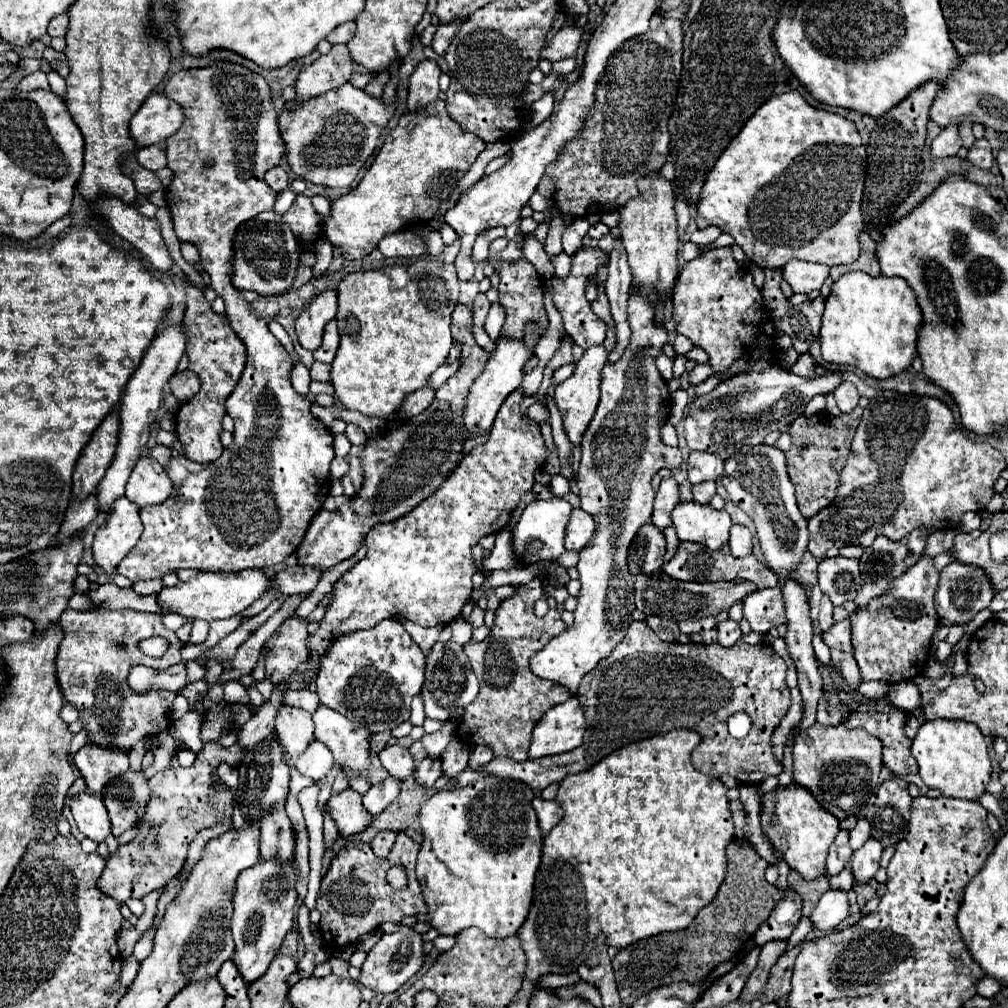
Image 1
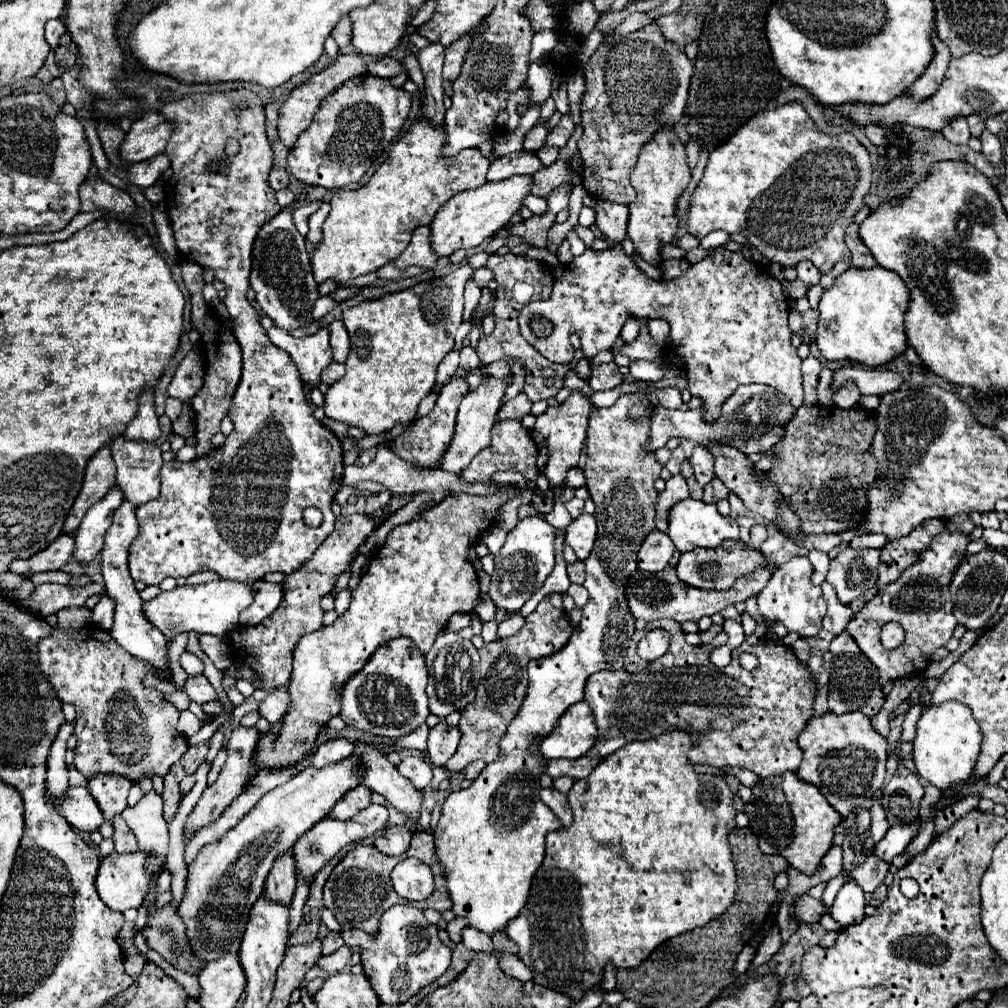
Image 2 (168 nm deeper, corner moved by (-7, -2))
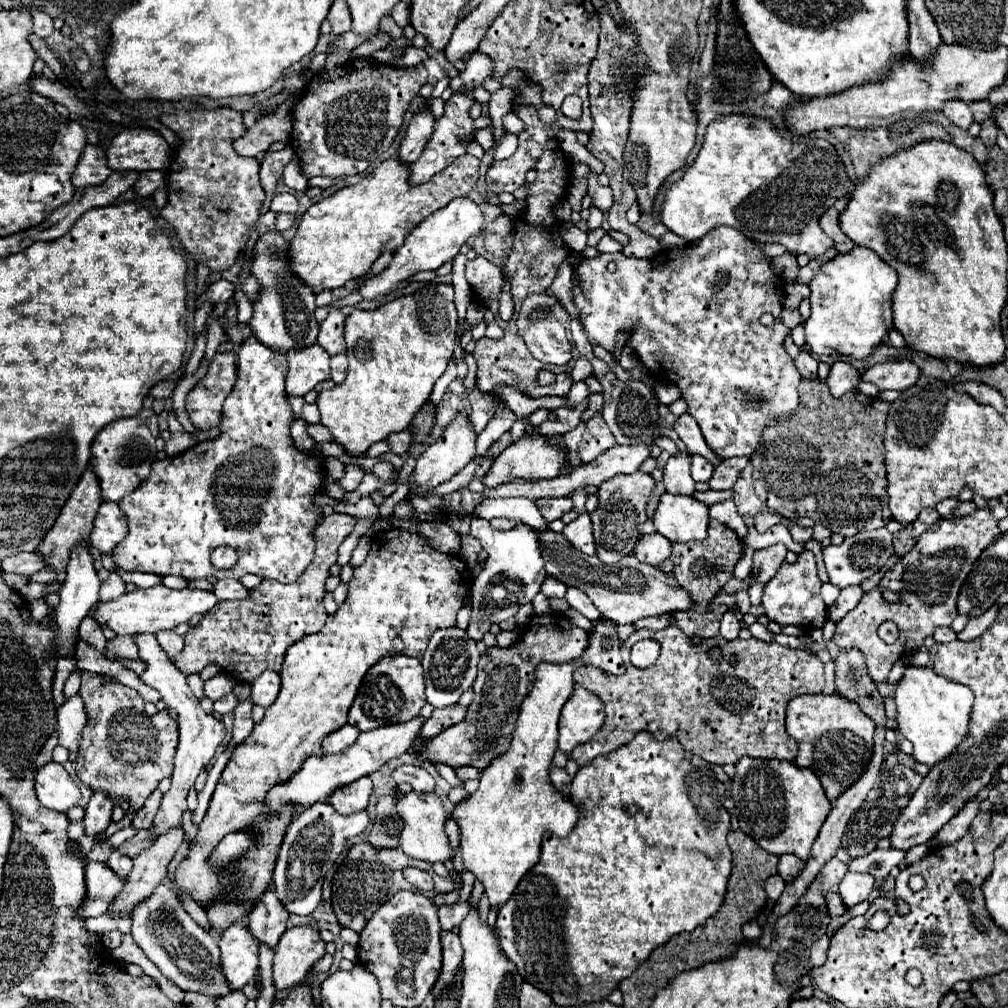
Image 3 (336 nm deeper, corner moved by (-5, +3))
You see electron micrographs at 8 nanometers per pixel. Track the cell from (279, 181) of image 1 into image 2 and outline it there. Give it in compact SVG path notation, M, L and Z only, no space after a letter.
M274 168L272 172L270 172L270 186L274 188L274 190L282 190L282 188L288 188L288 184L290 184L290 178L288 178L288 172L286 170L282 170L282 168Z

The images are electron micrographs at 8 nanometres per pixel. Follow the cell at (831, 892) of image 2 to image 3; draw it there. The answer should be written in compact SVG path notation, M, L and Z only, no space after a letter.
M874 849L866 857L852 859L850 871L872 873L876 879L882 879L882 877L888 877L890 869L894 865L900 865L904 861L904 857L906 857L906 853L900 849Z

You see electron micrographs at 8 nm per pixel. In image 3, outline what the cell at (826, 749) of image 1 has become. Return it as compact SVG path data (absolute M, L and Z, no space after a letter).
M800 695L788 703L786 731L798 743L796 765L812 769L828 799L838 799L866 769L872 757L874 721L854 701L846 701L842 695Z

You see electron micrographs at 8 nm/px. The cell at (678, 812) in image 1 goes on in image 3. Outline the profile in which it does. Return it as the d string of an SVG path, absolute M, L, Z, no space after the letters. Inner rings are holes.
M642 731L630 743L622 745L614 753L596 757L590 765L580 767L578 773L574 775L570 797L580 807L580 819L576 827L564 839L552 833L544 835L540 861L522 877L522 881L518 883L518 889L514 891L514 897L510 897L510 901L506 901L506 905L500 907L498 921L496 921L500 943L504 947L506 957L510 957L516 963L522 979L526 983L532 983L546 995L550 995L554 1005L582 1005L582 1003L592 1003L592 1001L600 1001L608 997L610 991L616 989L622 979L630 977L638 969L638 965L644 963L658 945L664 945L666 939L682 931L694 931L698 925L702 925L708 917L712 917L720 909L726 895L730 869L732 869L732 855L726 843L726 835L730 831L730 815L724 809L726 787L722 781L718 781L716 775L690 777L692 771L694 771L694 765L686 761L684 749L678 739L656 741L654 735ZM698 809L708 809L708 825L706 825L706 819L698 813Z

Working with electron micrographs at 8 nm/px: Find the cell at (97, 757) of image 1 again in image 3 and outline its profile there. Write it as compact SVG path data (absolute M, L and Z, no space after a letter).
M94 793L84 815L84 833L88 837L100 837L106 827L110 825L112 815L112 801L106 793Z

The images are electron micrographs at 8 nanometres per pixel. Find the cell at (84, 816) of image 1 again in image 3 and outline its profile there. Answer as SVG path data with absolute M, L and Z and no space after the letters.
M54 761L38 769L34 787L36 787L36 795L40 803L60 813L76 807L76 803L80 801L80 789L76 787L68 771Z

